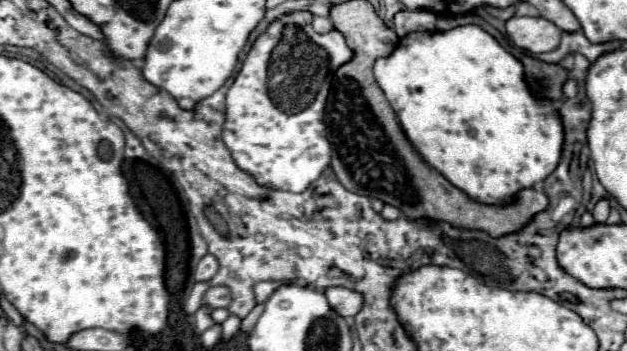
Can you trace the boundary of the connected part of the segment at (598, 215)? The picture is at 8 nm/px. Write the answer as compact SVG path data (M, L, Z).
M601 199L595 209L593 209L593 217L599 221L599 223L605 223L607 217L609 217L609 211L611 211L611 205L609 205L609 199Z

